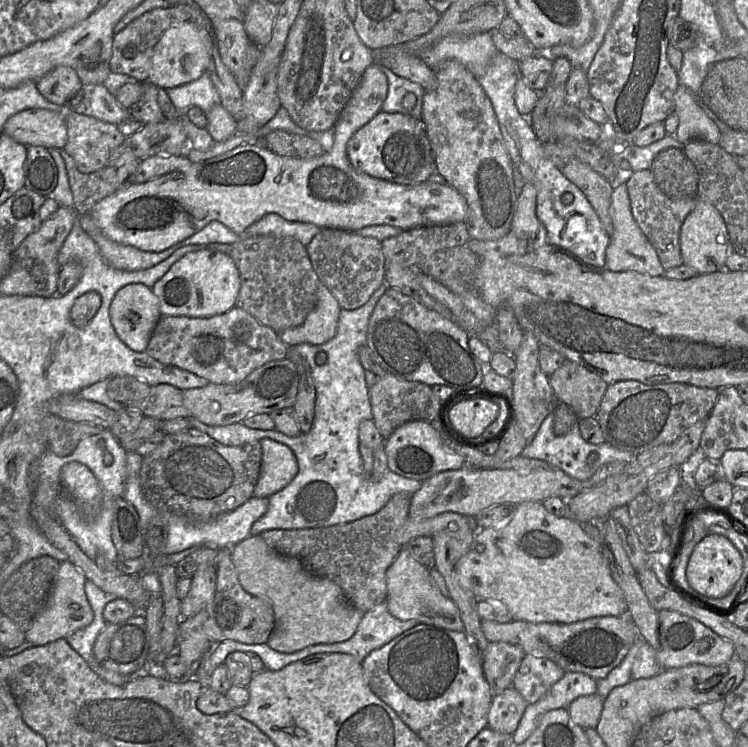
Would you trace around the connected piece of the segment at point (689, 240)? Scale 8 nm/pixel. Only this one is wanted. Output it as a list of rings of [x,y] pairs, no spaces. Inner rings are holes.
[[[696,197],[694,209],[687,215],[681,226],[680,250],[683,264],[692,268],[698,275],[724,269],[732,247],[723,217],[709,201]]]

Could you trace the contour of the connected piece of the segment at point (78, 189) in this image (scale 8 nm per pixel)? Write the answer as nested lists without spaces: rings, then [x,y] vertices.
[[[62,148],[69,185],[78,215],[89,215],[92,207],[117,190],[117,168],[105,166],[93,173],[82,173],[73,158]]]

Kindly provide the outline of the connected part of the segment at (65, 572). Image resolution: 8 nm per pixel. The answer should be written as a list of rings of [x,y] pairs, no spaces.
[[[70,561],[61,562],[44,607],[25,632],[25,642],[30,642],[33,646],[46,645],[61,638],[65,639],[91,624],[94,613],[85,593],[86,581],[85,575]]]

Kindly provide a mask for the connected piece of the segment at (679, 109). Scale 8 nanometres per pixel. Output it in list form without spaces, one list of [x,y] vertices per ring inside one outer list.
[[[680,84],[674,94],[674,113],[679,118],[675,138],[682,144],[691,140],[703,140],[720,144],[720,131],[717,125],[699,106],[695,95]]]

